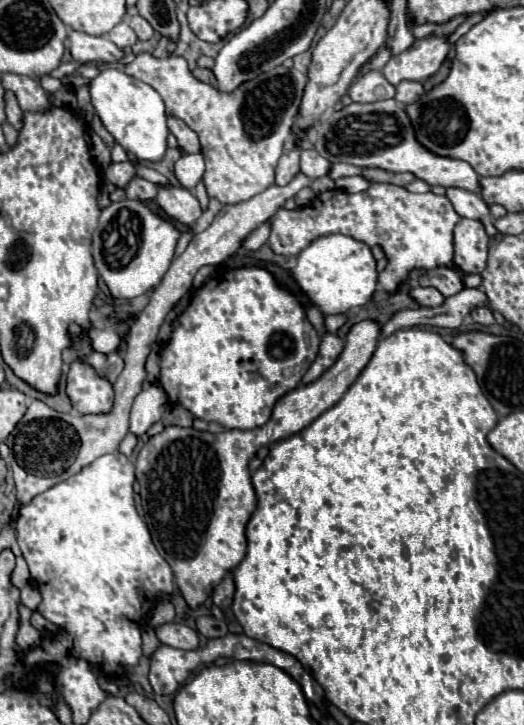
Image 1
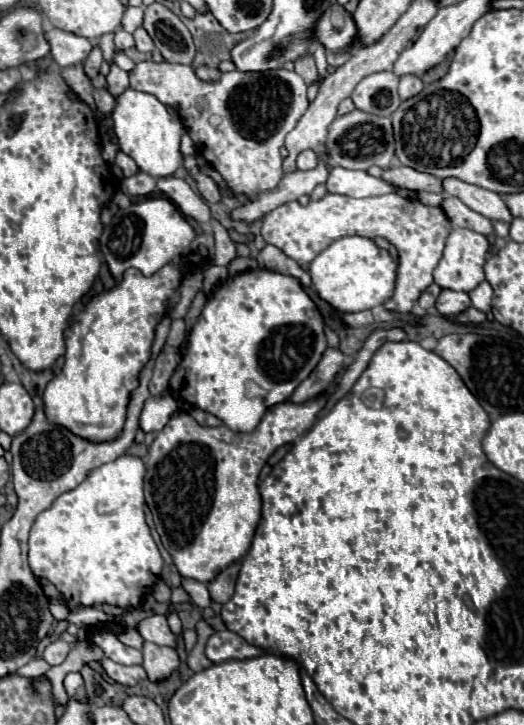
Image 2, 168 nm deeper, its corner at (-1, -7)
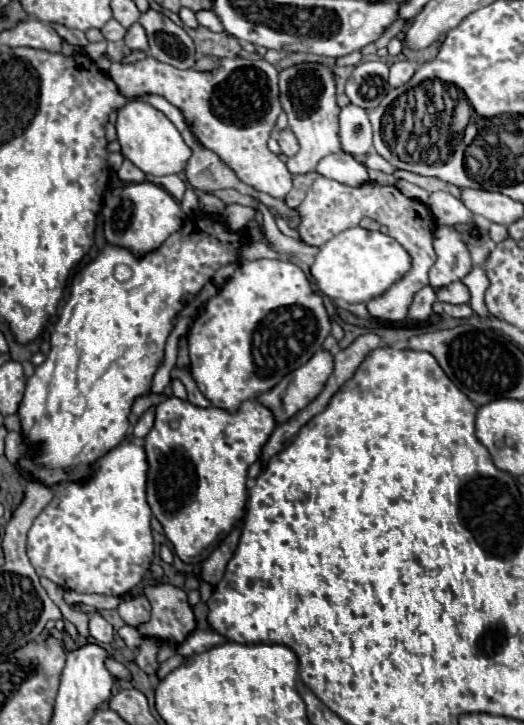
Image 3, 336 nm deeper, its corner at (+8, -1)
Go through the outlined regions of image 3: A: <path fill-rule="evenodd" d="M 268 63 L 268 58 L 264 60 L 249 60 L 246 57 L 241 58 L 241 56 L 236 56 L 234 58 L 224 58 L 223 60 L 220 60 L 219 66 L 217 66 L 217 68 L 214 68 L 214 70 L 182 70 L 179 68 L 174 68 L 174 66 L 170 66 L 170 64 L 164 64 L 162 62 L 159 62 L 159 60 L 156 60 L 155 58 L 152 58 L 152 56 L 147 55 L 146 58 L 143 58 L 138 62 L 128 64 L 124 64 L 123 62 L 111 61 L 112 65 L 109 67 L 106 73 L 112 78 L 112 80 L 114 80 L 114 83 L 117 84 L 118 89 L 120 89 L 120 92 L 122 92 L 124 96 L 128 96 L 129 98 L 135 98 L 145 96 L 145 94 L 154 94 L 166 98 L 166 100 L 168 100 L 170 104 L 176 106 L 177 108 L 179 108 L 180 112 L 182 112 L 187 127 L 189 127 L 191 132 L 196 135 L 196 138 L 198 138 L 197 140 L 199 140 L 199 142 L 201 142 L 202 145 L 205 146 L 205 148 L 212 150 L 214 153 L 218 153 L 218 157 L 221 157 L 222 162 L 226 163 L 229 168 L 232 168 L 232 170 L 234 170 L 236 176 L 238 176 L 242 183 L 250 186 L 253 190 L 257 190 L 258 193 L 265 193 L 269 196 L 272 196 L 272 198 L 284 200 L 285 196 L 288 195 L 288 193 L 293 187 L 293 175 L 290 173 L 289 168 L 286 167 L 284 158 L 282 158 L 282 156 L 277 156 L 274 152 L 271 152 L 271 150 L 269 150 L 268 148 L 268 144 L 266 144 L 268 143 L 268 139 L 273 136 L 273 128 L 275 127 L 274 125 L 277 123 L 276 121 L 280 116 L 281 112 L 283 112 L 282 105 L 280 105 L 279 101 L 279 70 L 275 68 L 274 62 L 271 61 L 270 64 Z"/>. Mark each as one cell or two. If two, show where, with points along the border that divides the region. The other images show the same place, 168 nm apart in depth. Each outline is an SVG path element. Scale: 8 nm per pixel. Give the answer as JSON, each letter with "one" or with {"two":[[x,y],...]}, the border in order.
{"A":"one"}

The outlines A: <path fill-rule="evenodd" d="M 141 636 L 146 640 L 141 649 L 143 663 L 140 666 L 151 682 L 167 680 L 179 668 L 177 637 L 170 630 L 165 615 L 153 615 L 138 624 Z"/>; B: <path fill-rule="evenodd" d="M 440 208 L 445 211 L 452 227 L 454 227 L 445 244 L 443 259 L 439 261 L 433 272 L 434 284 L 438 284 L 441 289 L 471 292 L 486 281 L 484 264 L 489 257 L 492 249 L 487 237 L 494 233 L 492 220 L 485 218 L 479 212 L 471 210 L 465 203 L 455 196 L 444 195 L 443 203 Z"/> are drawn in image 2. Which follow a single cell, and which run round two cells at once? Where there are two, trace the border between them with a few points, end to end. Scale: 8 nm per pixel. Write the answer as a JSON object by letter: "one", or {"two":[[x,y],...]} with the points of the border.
{"A":{"two":[[146,641],[152,641],[175,649]]},"B":{"two":[[454,227],[468,227],[482,233],[486,237]]}}

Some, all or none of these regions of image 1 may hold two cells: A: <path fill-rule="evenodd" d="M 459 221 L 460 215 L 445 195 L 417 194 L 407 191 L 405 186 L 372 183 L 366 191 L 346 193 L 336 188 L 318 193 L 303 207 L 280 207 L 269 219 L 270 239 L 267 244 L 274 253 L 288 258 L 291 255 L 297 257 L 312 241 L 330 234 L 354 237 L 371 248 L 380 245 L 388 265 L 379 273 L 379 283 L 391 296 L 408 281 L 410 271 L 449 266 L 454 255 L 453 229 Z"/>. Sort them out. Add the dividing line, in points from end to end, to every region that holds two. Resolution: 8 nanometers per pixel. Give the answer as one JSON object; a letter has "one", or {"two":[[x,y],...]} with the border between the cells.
{"A":"one"}

